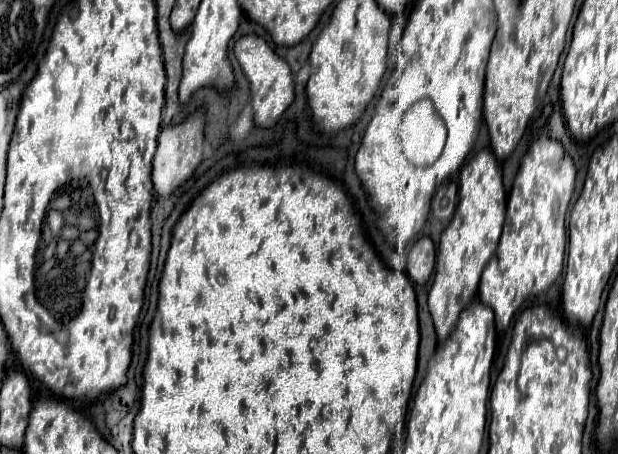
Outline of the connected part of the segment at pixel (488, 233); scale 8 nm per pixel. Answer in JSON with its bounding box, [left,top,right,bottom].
[428,150,506,340]

